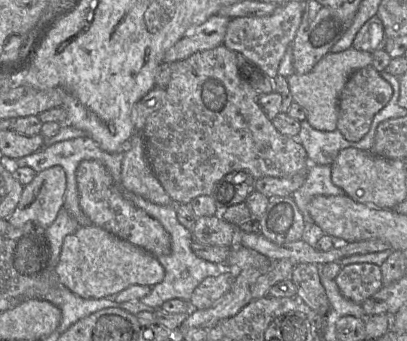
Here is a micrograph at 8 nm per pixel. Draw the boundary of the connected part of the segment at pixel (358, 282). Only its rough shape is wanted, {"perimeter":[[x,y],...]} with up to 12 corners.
{"perimeter":[[343,266],[341,294],[362,304],[383,286],[380,266]]}

